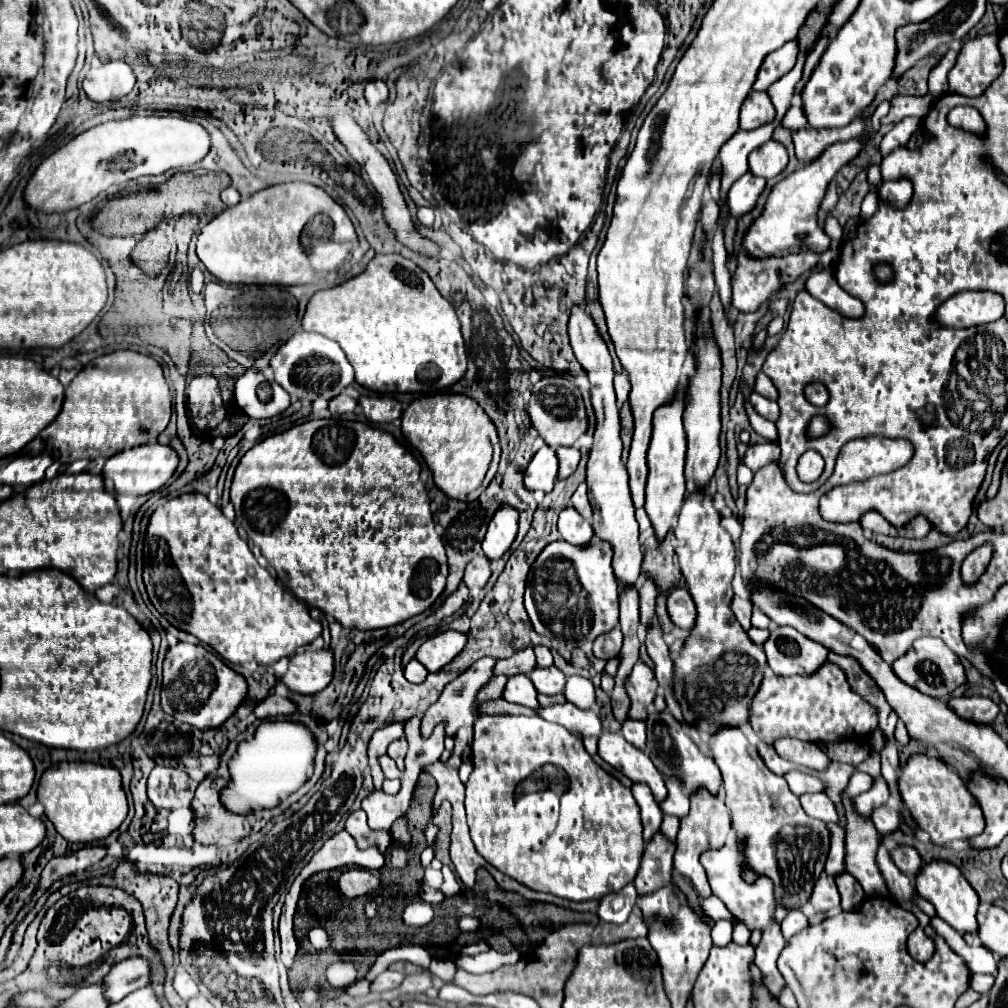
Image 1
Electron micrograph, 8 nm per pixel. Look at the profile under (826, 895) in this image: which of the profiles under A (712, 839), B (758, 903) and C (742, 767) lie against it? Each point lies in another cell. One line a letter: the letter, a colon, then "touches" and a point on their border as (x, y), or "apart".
A: apart
B: apart
C: touches (812, 886)

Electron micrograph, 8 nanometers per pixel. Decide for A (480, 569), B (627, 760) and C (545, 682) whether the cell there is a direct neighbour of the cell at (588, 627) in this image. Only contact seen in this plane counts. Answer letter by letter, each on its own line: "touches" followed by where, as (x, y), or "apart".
A: apart
B: apart
C: apart

